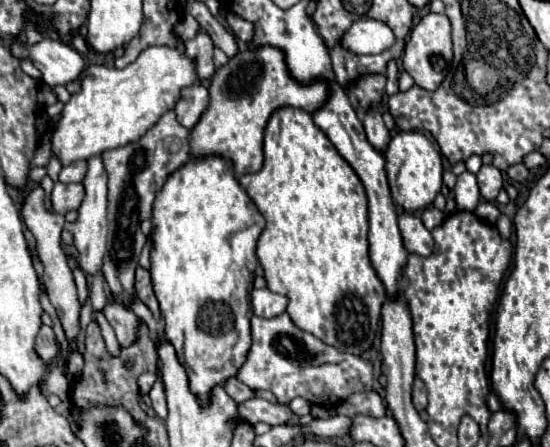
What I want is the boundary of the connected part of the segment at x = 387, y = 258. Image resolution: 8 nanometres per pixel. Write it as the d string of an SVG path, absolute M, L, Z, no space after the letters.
M332 86L330 98L328 102L312 114L312 120L316 122L316 126L322 128L322 132L330 138L330 142L336 146L336 150L340 152L340 156L354 168L354 172L358 174L358 178L362 180L366 194L368 194L368 210L370 210L370 232L368 232L368 242L370 242L370 260L374 270L378 272L380 280L386 286L388 296L396 296L400 294L400 278L402 278L402 268L406 262L408 252L402 246L402 236L396 224L396 208L390 196L390 186L388 186L388 178L386 178L386 170L384 170L384 154L374 150L370 146L370 142L366 140L362 122L358 120L354 108L348 102L346 92L340 86Z

